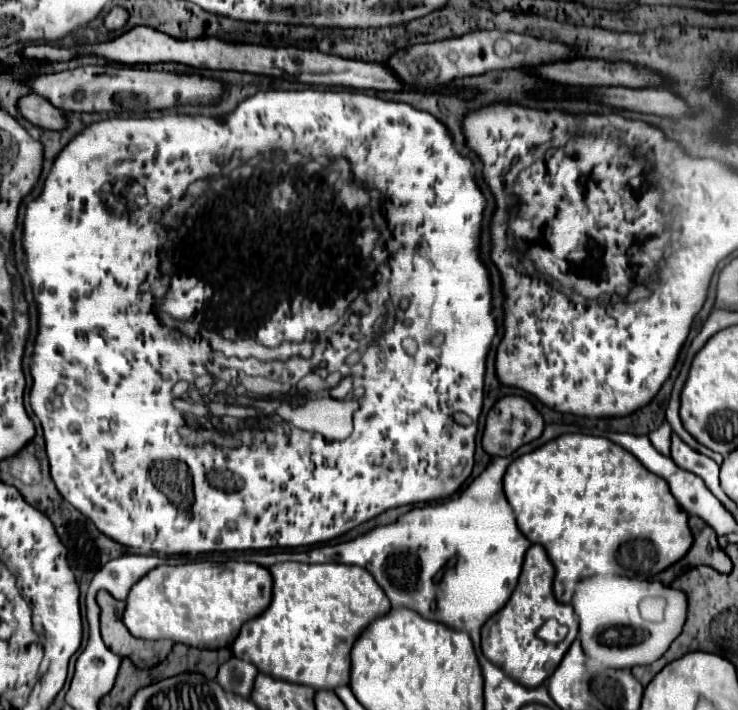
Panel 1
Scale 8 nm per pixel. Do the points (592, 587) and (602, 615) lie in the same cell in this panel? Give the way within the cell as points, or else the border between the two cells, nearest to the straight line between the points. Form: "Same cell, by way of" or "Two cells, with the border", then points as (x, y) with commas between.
Same cell, by way of (602, 601)

